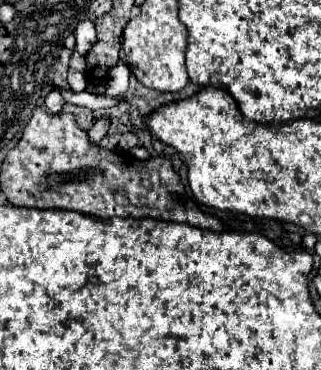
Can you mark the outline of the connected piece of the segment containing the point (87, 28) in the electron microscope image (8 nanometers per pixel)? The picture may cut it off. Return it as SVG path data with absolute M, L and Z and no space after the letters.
M81 20L75 28L75 38L77 38L77 44L75 44L75 50L85 56L91 46L95 44L95 24L91 20Z

